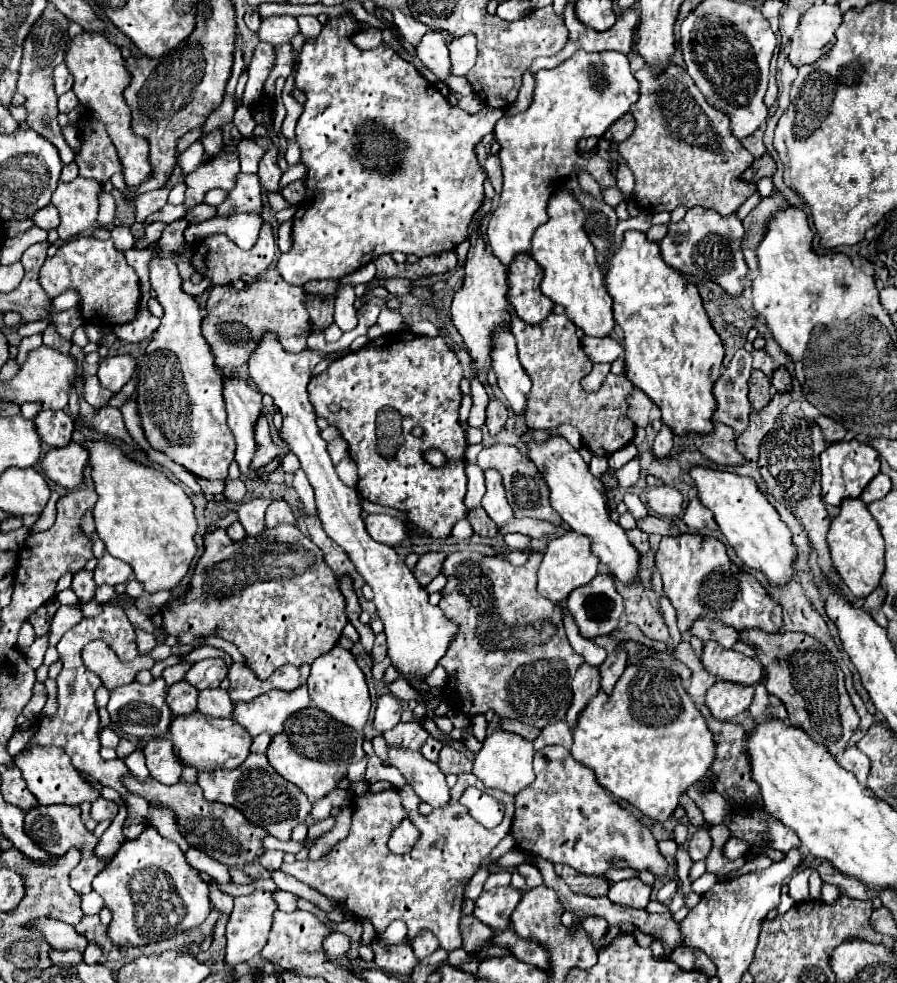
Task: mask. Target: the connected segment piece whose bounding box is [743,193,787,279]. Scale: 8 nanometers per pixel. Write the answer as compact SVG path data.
M775 193L767 199L763 199L745 219L743 219L743 227L745 227L745 237L743 237L743 255L745 255L745 263L749 267L749 279L753 279L757 275L759 263L755 257L755 249L761 243L765 231L767 231L767 219L771 217L771 213L775 213L777 209L783 209L787 205L787 201L783 199L781 193Z

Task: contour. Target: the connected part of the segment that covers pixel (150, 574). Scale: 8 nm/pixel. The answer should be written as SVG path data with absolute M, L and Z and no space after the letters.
M75 429L73 441L85 445L91 455L93 483L99 495L93 517L97 537L105 541L105 549L131 565L135 579L143 585L145 593L179 587L197 553L193 541L197 519L193 515L193 503L183 487L171 483L159 469L127 459L117 445L107 443L105 439L87 439Z

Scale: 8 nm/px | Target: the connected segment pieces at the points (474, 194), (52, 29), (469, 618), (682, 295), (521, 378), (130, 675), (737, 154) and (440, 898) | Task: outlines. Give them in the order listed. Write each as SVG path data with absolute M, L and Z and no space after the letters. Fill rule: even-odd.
M349 13L339 15L339 17L329 17L317 37L305 39L303 49L301 49L301 57L299 57L299 67L295 71L295 87L305 91L305 95L307 95L303 115L299 117L297 129L295 129L297 145L301 149L301 161L307 165L307 179L305 179L307 193L305 193L305 199L297 207L297 213L293 217L293 245L277 261L279 273L291 285L305 285L307 281L315 281L315 279L341 279L341 277L357 271L365 263L375 261L383 253L401 251L405 255L413 253L417 257L427 257L427 255L437 255L443 251L453 251L459 243L467 241L467 237L469 237L467 227L471 223L471 217L485 197L485 193L483 193L485 177L477 165L477 157L475 157L473 147L487 133L493 131L495 123L503 117L503 111L483 107L479 113L471 115L471 113L465 113L463 109L459 109L457 105L455 107L449 105L447 99L435 89L435 85L431 85L423 75L419 75L419 71L411 63L403 61L389 45L381 43L377 49L365 51L359 49L357 45L353 45L351 37L359 29L361 29L359 21L355 17L351 17Z
M51 3L47 5L47 9L41 13L39 21L35 21L35 25L29 29L29 35L23 43L23 57L21 57L21 69L19 69L19 83L17 83L17 91L25 97L25 109L27 109L27 125L29 129L41 133L43 137L47 137L61 153L61 161L67 165L75 159L73 149L65 143L63 131L57 123L57 93L53 89L53 69L63 61L65 51L67 51L67 27L69 21L63 13L59 13Z
M529 549L527 563L513 567L503 557L483 557L477 551L459 551L447 557L443 573L449 583L443 589L441 609L443 613L459 623L461 631L449 647L441 665L449 673L449 687L458 693L463 704L463 713L477 715L495 711L499 717L517 719L533 727L543 729L545 725L565 721L571 705L571 681L583 657L573 651L563 629L561 605L547 601L537 593L537 567L543 559L541 551Z
M627 231L623 235L623 243L611 253L605 261L605 287L613 297L613 313L615 323L625 333L625 365L627 379L645 391L649 399L661 409L661 419L665 425L673 429L675 435L683 433L711 433L713 429L713 413L715 413L715 397L711 395L713 381L723 363L723 343L715 329L709 323L709 317L703 309L699 291L693 283L683 279L679 271L669 267L659 253L659 243L647 241L641 231Z
M495 329L495 341L491 345L491 369L497 373L497 385L507 397L509 407L517 415L523 415L531 381L519 363L515 337L509 329Z
M91 641L83 649L83 663L89 671L95 671L101 677L101 683L111 691L119 685L125 685L129 681L135 681L135 675L143 669L151 669L155 659L145 653L135 657L135 661L123 663L103 641Z
M645 65L635 73L635 77L641 83L641 97L631 107L637 127L627 141L619 143L619 153L635 175L637 185L633 195L637 205L647 213L671 213L679 205L685 205L687 209L699 205L713 209L723 217L735 213L745 203L745 199L757 191L757 187L741 179L741 173L753 163L753 155L731 135L729 117L705 101L703 93L693 85L693 79L683 67L669 65L663 75L655 77Z
M461 773L457 785L451 789L451 805L443 809L433 809L427 817L423 817L419 811L405 813L401 809L397 789L385 789L379 793L367 789L361 797L353 799L349 835L343 841L339 841L329 855L325 855L315 863L309 859L301 863L295 861L291 865L283 863L281 871L333 897L357 919L363 917L371 919L377 933L383 933L391 921L401 919L407 923L409 929L407 941L411 941L417 933L427 929L435 933L443 949L453 951L461 947L459 919L461 919L465 885L479 869L479 863L509 833L511 819L513 819L513 797L501 793L499 789L485 787L473 773ZM467 787L477 787L505 805L505 817L497 827L485 829L459 803L459 797ZM405 817L413 821L413 825L421 831L421 837L415 843L413 851L405 855L393 855L387 847L387 841L391 831Z

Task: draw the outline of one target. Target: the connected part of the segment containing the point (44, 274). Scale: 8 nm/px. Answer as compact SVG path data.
M79 235L59 247L53 257L47 257L41 267L41 285L51 295L57 297L67 289L77 289L81 293L79 309L85 323L97 327L115 327L129 323L137 317L139 309L139 277L133 267L127 265L125 255L113 247L113 241L101 241L95 237Z

